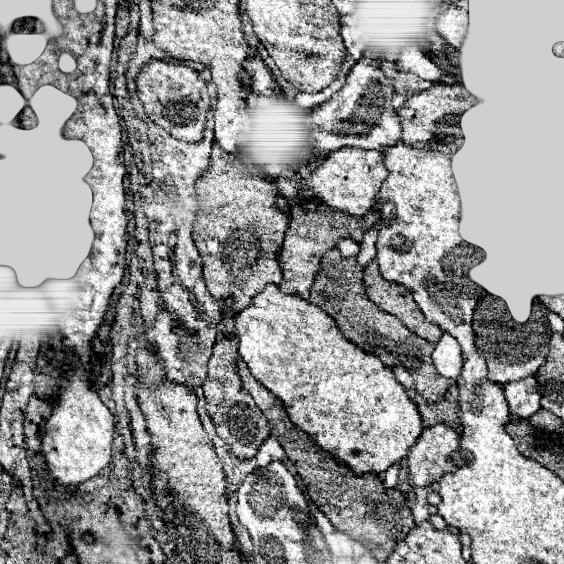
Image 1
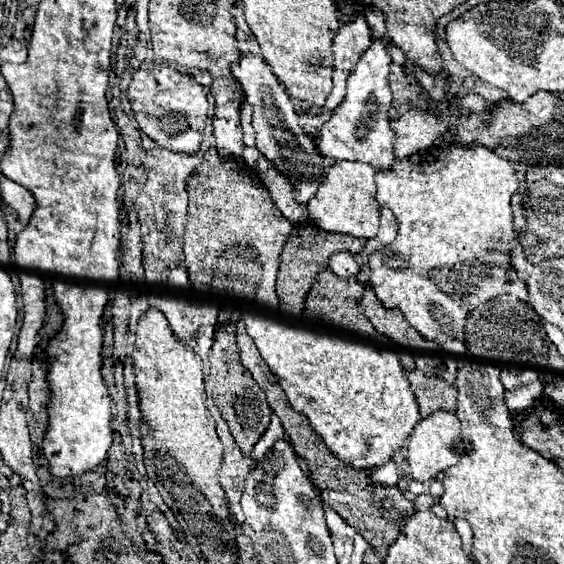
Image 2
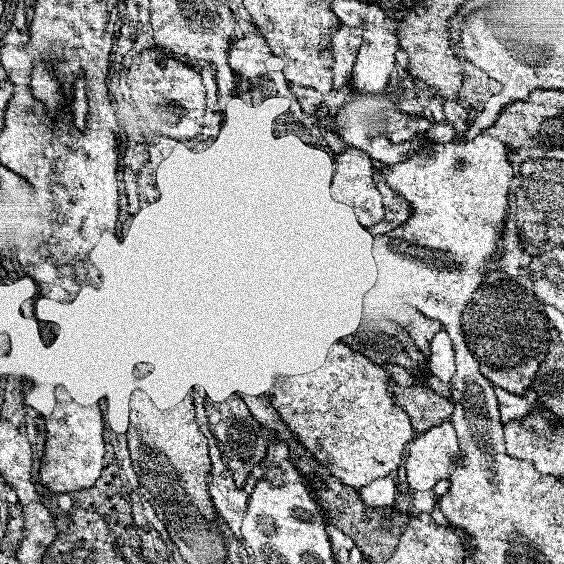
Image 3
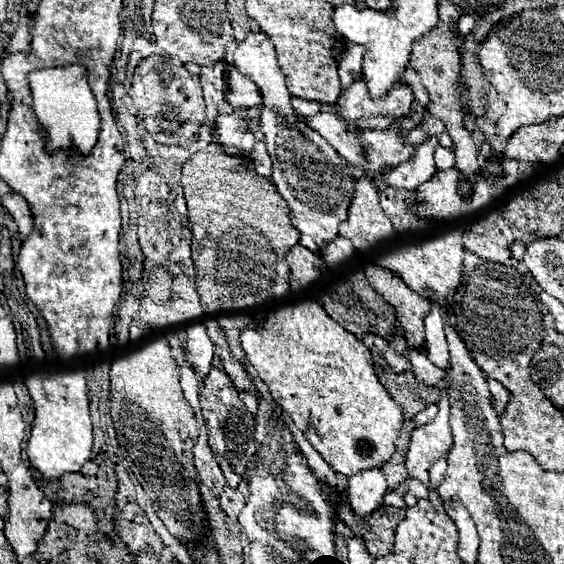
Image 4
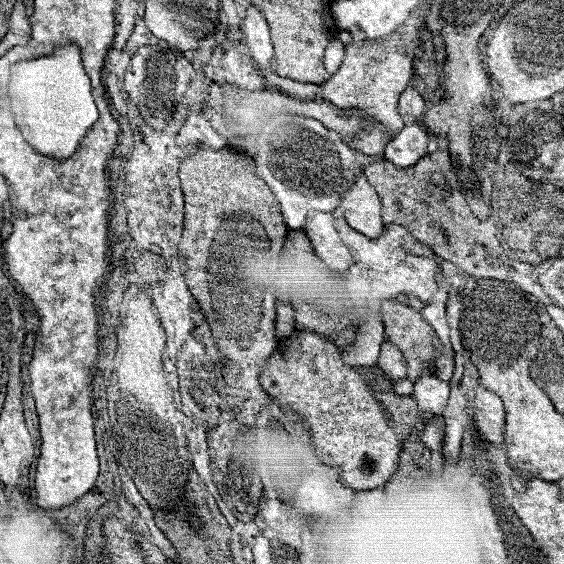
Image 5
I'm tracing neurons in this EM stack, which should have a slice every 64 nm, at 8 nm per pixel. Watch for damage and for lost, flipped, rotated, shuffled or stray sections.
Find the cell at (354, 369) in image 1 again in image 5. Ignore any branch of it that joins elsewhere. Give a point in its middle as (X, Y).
(306, 374)

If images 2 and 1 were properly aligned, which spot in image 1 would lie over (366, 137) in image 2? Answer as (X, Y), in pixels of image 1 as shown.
(368, 124)

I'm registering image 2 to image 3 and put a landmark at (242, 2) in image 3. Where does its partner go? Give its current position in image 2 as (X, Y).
(241, 8)

